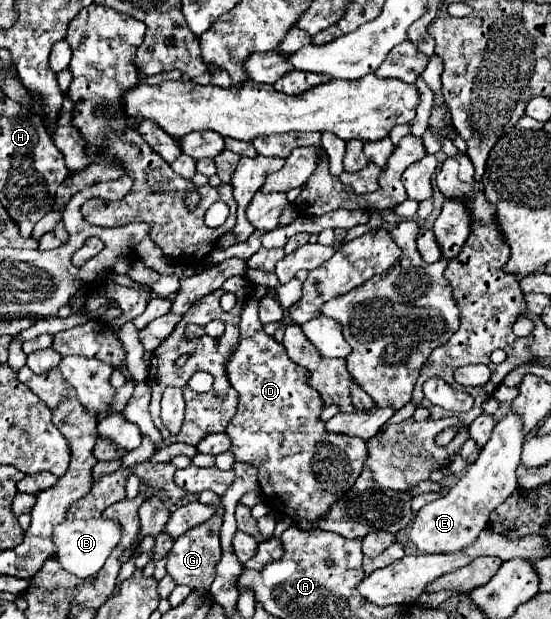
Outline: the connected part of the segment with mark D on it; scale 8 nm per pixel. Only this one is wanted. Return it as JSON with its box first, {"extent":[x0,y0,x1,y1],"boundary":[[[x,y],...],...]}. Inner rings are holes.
{"extent":[225,298,367,530],"boundary":[[[249,298],[245,302],[239,324],[243,336],[239,336],[239,348],[231,354],[225,368],[231,386],[239,392],[237,414],[233,416],[225,432],[231,438],[231,452],[235,454],[235,460],[253,464],[259,470],[261,494],[263,500],[273,508],[273,512],[289,516],[293,524],[301,530],[313,530],[315,524],[323,520],[323,516],[327,516],[327,508],[331,508],[331,504],[335,504],[335,500],[339,500],[343,492],[349,492],[349,488],[359,478],[367,456],[365,442],[357,436],[335,436],[333,432],[327,432],[325,422],[321,420],[325,404],[319,392],[309,386],[307,368],[291,362],[283,344],[265,334],[257,308],[259,300]]]}

